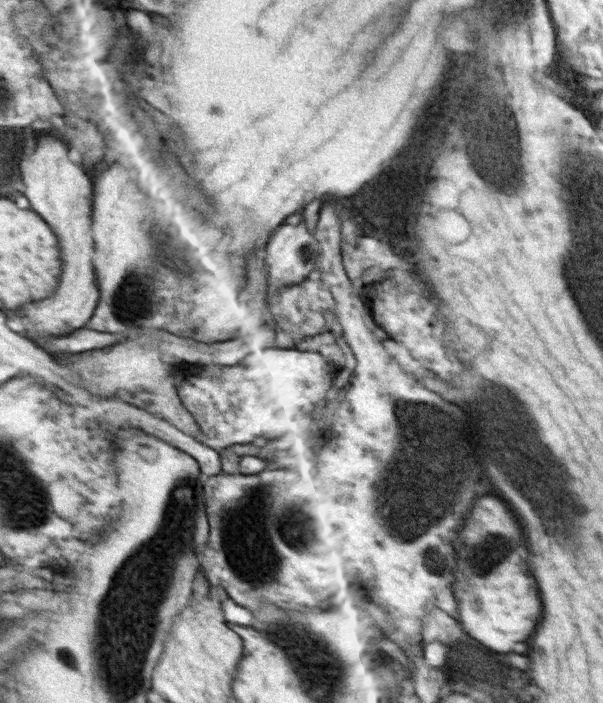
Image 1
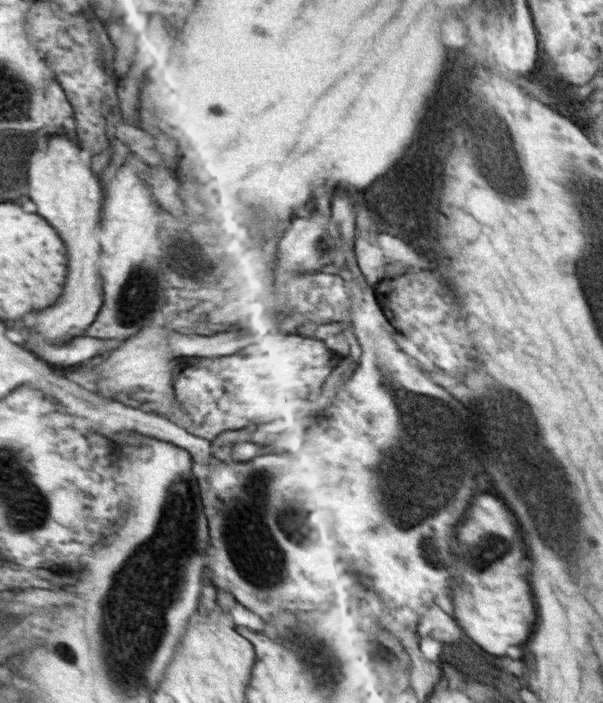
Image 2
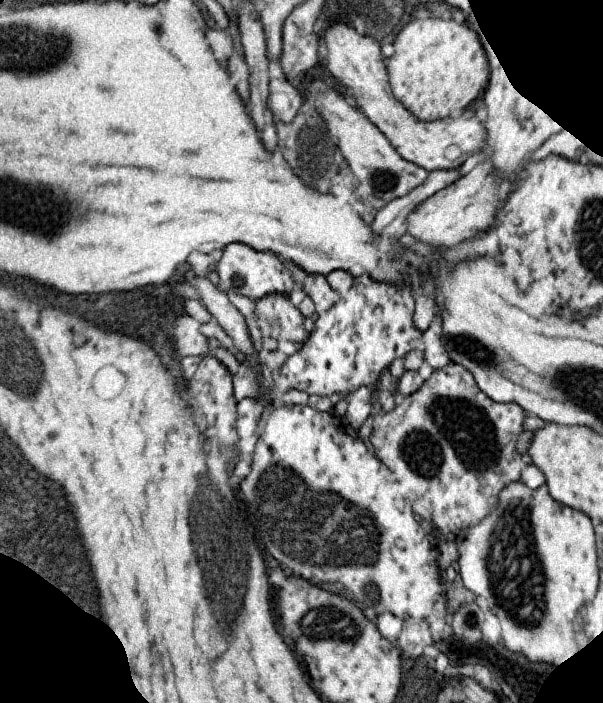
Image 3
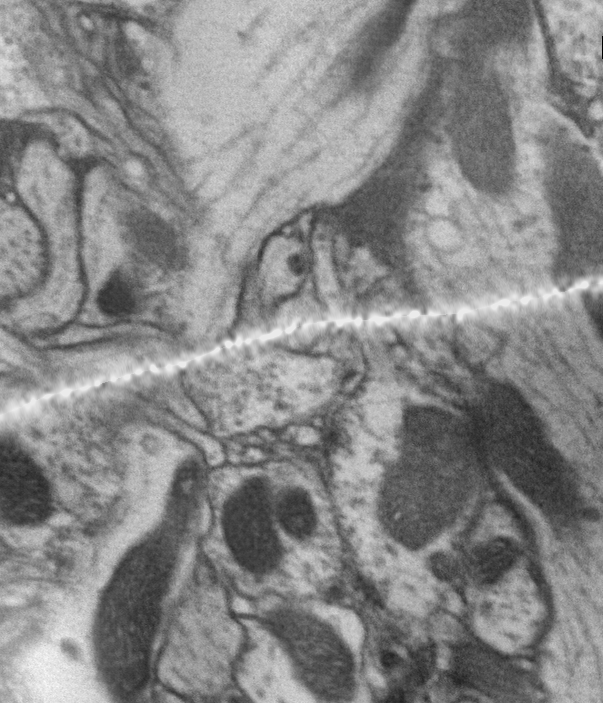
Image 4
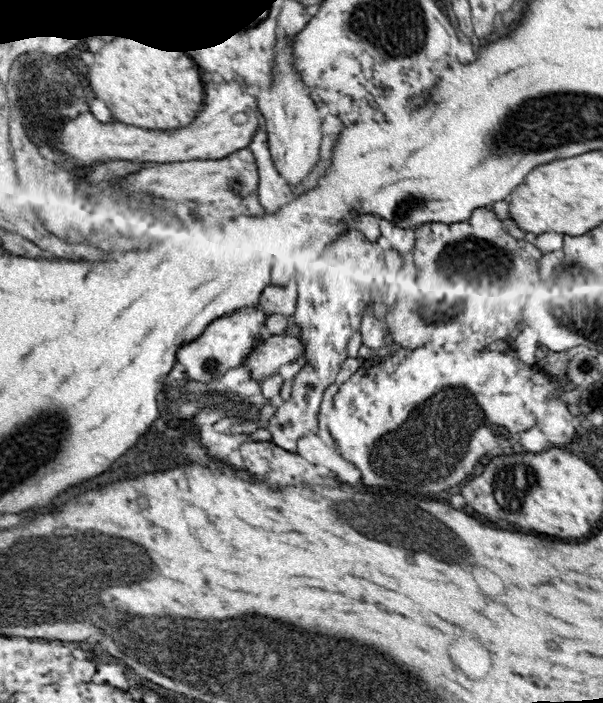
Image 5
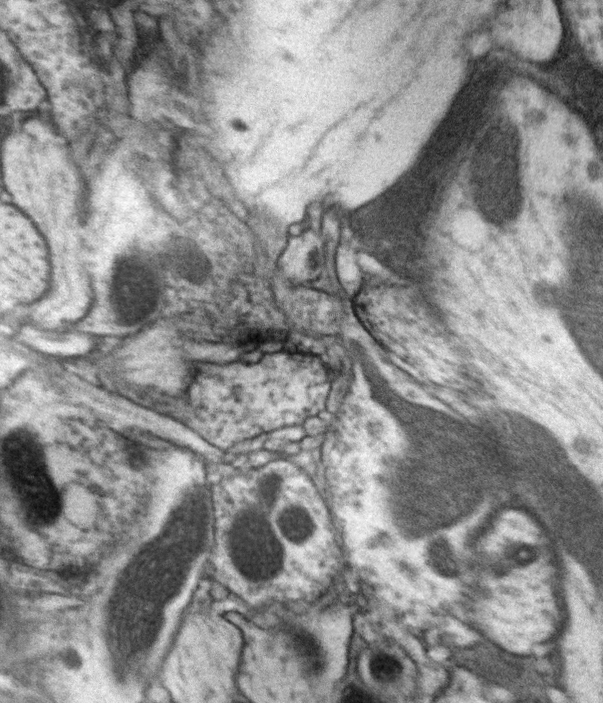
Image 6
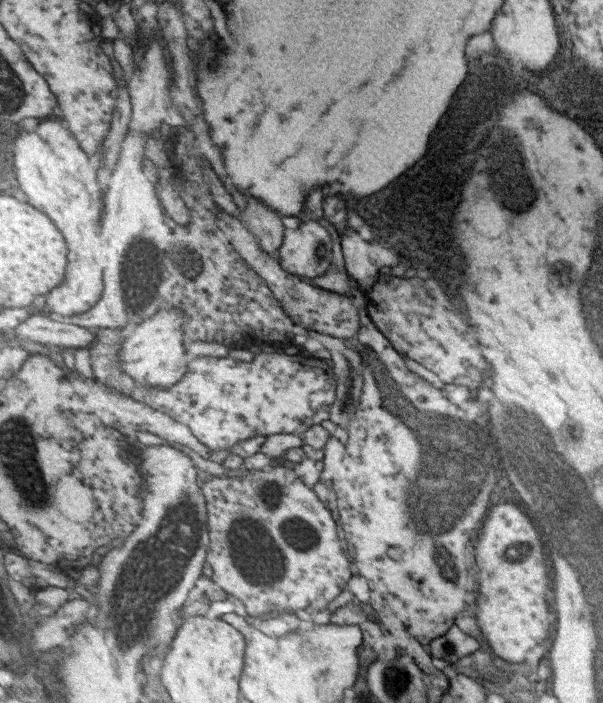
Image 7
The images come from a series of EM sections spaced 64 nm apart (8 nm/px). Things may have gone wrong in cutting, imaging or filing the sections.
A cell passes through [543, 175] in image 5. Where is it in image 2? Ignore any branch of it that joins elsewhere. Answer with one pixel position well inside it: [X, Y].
[210, 682]

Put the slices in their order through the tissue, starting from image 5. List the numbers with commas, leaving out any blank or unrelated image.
5, 3, 4, 1, 2, 6, 7

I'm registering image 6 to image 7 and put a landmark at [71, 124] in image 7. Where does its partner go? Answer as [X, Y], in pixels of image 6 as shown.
[60, 119]

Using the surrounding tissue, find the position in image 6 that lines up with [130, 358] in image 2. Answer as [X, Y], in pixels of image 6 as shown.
[134, 356]

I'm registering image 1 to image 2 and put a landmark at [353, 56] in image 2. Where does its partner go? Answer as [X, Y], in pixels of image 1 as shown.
[353, 70]

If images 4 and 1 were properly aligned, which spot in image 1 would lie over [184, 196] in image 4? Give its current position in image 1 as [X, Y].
[188, 188]

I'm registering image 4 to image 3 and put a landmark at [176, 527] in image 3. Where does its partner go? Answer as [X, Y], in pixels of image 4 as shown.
[526, 386]

